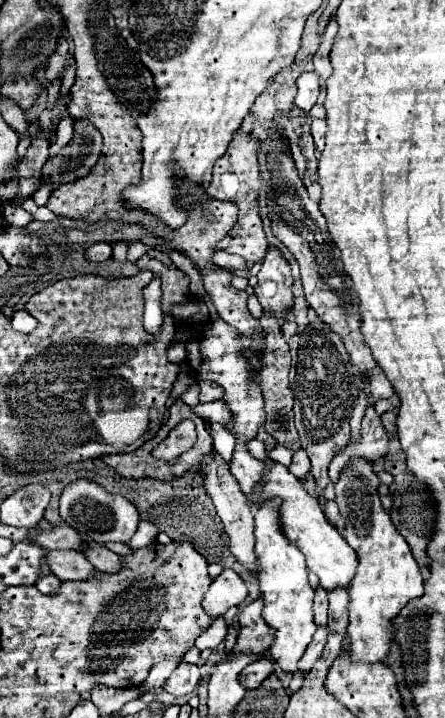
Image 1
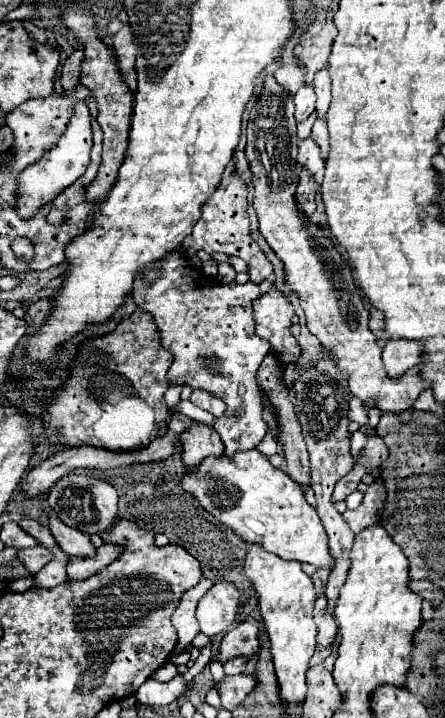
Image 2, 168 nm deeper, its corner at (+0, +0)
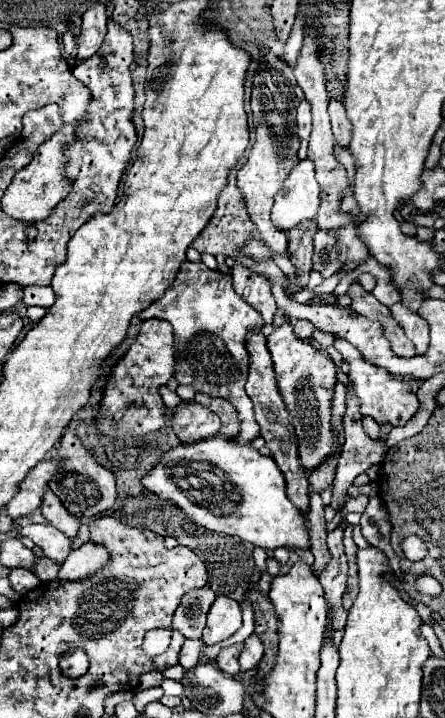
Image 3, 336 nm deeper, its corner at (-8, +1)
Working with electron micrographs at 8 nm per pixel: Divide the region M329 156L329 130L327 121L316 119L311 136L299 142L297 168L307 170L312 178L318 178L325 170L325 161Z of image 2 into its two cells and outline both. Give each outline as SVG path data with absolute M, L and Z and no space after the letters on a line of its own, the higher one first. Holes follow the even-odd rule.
M317 118L312 126L311 136L312 140L319 146L324 162L327 161L329 156L329 130L327 121Z
M312 136L299 142L297 153L297 168L307 170L312 178L318 178L325 170L325 162L321 156L319 146L312 140Z

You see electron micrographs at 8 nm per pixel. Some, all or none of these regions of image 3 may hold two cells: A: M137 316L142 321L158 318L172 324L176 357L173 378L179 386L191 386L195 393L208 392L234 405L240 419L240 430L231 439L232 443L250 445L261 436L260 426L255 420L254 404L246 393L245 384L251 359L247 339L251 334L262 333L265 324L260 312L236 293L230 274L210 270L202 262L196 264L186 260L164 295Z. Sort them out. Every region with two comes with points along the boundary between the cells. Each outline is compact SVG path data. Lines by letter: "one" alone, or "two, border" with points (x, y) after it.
A: one

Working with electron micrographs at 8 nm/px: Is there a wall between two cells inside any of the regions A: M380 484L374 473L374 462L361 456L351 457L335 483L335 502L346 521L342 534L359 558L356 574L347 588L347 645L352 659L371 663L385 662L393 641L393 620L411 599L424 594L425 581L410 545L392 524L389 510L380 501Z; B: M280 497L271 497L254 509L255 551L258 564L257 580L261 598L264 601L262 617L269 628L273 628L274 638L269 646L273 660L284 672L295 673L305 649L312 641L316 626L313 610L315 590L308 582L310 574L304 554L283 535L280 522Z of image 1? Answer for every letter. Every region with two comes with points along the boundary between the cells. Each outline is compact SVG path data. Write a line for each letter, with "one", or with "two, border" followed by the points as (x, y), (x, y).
A: one
B: one

